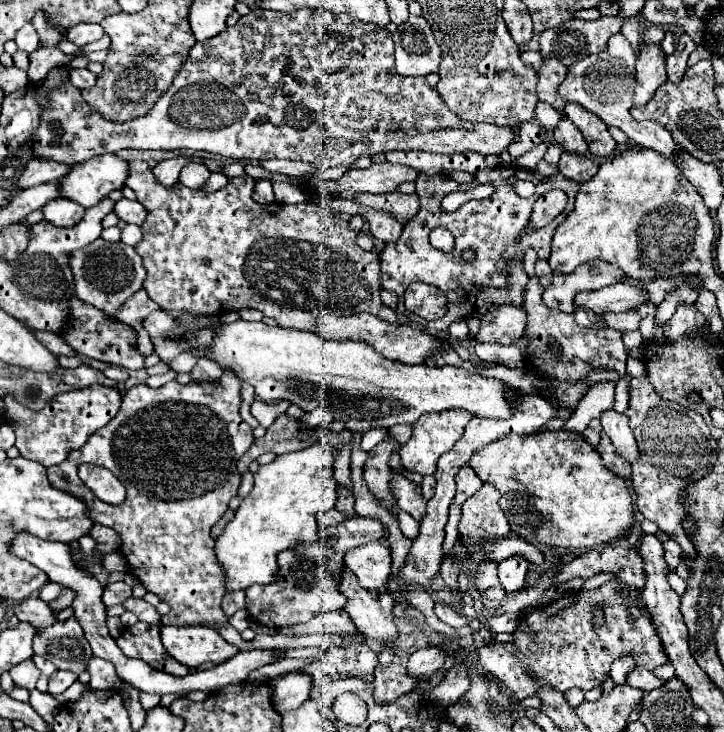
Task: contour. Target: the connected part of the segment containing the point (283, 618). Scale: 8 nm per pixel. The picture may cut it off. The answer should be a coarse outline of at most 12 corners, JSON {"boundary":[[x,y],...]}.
{"boundary":[[346,519],[278,555],[276,583],[246,609],[266,627],[338,611],[346,551],[384,537],[378,519]]}

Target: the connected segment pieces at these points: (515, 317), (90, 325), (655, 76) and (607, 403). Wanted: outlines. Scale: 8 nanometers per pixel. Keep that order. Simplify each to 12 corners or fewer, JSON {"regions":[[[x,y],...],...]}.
{"regions":[[[492,307],[480,317],[478,343],[502,343],[524,335],[526,311]],[[70,299],[62,337],[80,355],[142,369],[130,325]],[[642,43],[636,63],[634,105],[666,79],[660,43]],[[614,381],[596,383],[564,423],[582,433],[594,417],[612,409]]]}

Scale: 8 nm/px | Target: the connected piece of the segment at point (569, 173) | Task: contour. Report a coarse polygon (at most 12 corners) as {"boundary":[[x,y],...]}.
{"boundary":[[564,153],[558,167],[566,177],[588,181],[598,167],[586,157]]}

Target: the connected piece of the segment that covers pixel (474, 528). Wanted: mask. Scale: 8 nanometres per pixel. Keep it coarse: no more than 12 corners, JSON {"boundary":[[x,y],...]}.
{"boundary":[[484,483],[462,505],[468,547],[510,537],[500,493]]}

